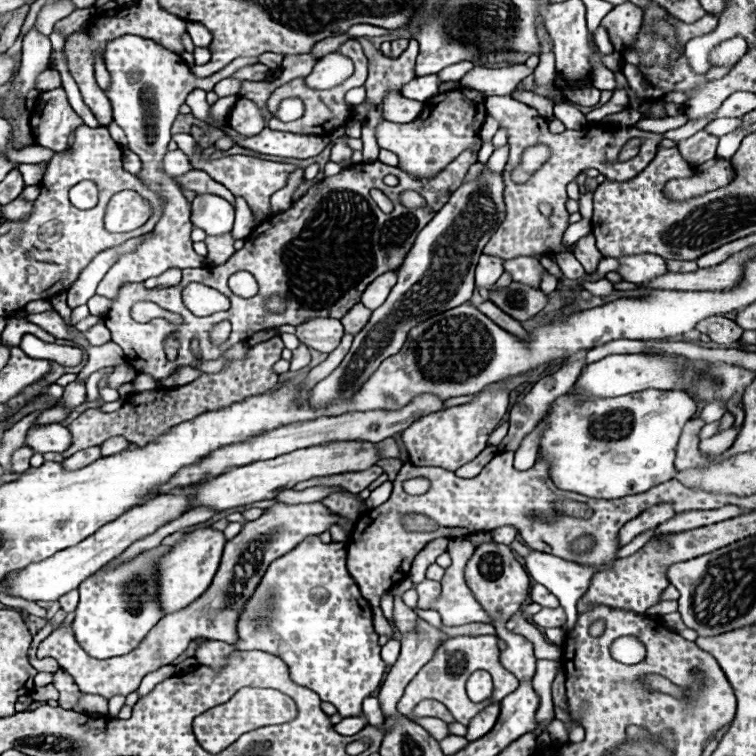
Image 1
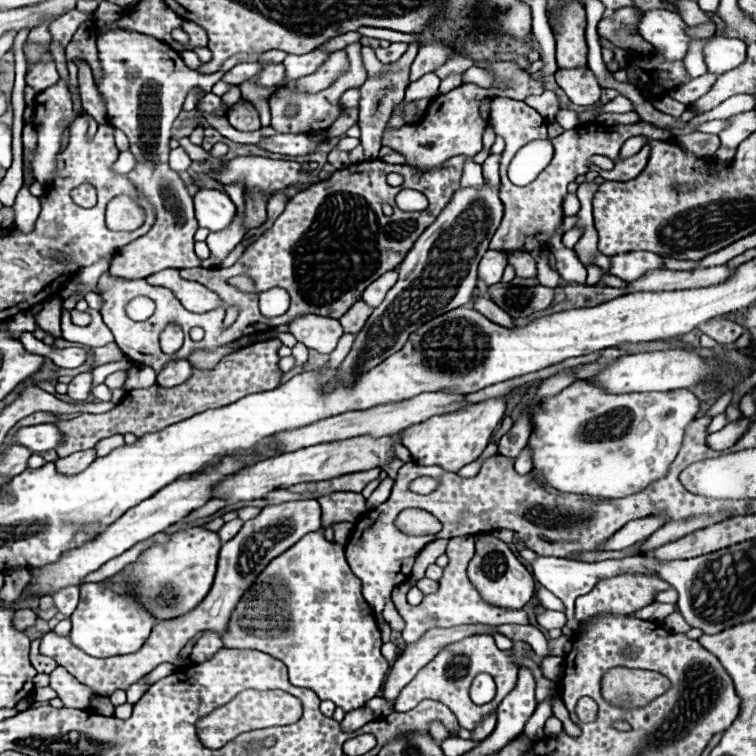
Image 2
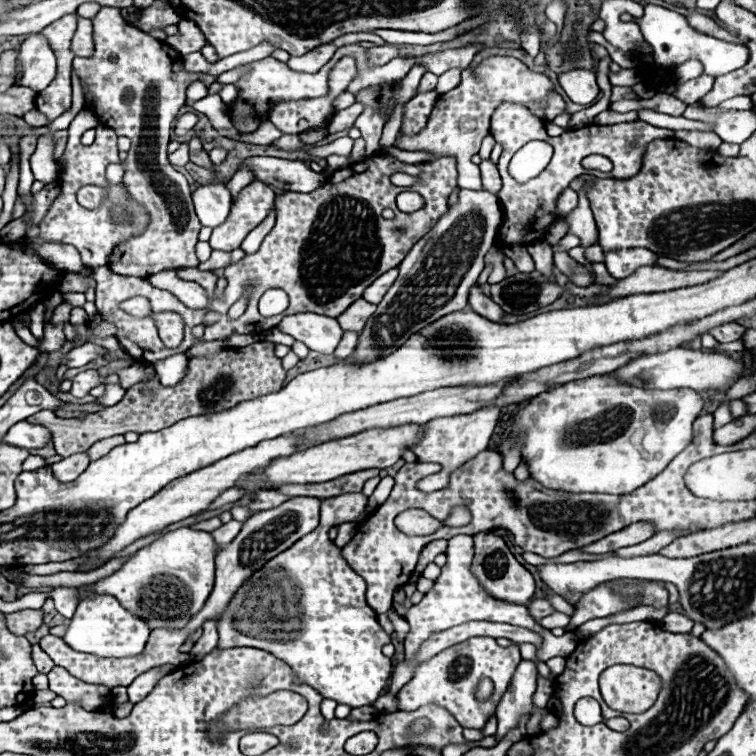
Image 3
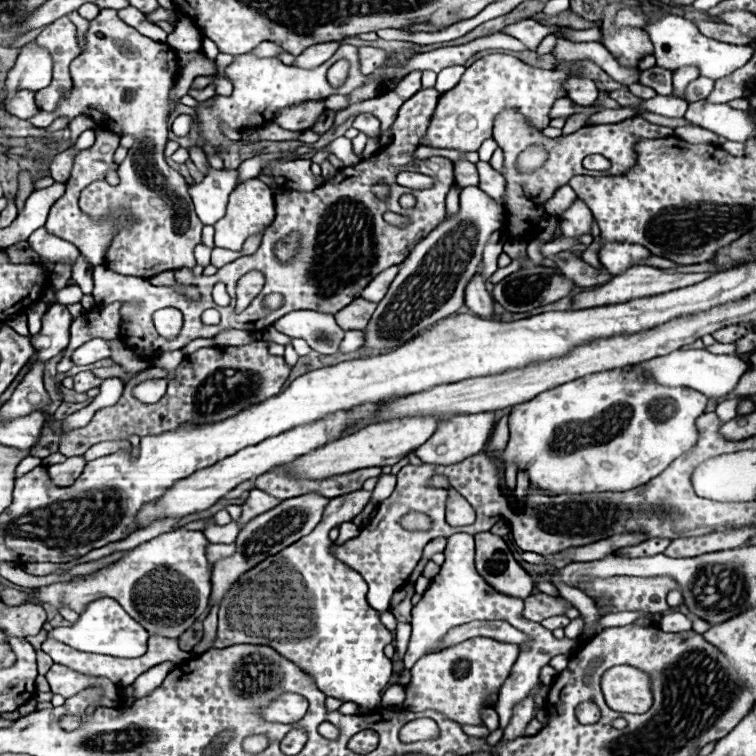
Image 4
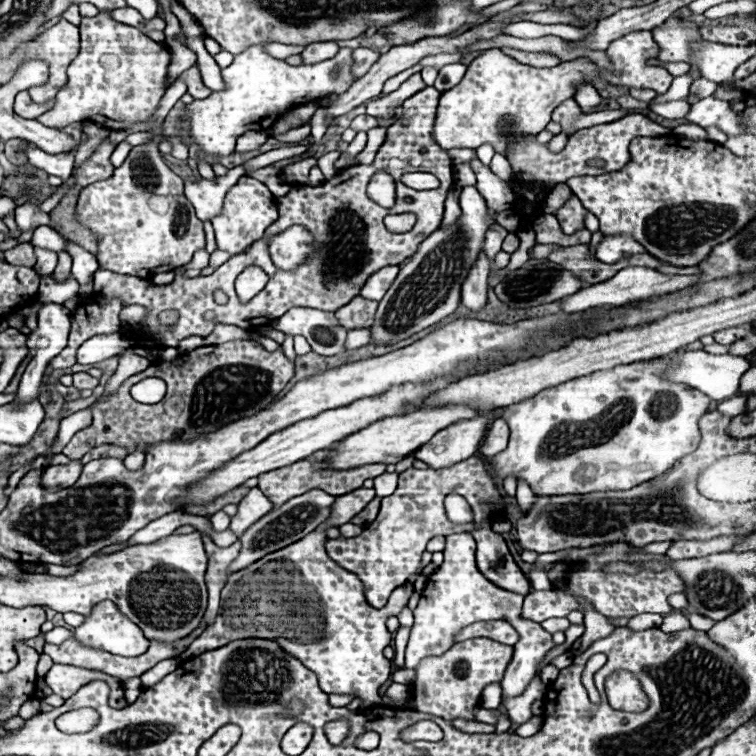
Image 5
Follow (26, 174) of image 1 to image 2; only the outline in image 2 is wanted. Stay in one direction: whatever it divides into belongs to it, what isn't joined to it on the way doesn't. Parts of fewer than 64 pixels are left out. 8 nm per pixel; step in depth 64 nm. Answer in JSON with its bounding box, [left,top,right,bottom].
[14,186,40,232]

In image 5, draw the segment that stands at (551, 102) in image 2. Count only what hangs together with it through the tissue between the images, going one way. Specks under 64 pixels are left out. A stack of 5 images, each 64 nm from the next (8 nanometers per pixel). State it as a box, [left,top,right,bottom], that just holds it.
[552,100,629,134]

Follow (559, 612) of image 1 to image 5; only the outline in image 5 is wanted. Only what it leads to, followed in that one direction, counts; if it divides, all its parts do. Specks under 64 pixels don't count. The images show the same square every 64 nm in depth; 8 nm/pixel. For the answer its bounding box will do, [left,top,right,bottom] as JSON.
[542,618,570,634]

